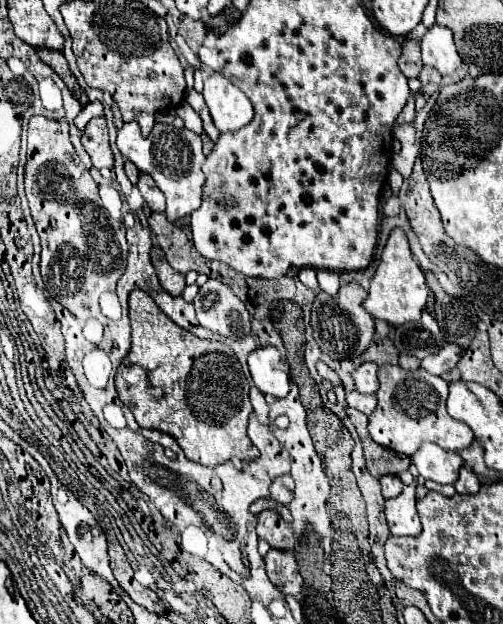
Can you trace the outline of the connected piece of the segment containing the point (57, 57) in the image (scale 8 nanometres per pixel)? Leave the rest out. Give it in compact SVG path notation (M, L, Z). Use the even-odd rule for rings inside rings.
M39 48L37 54L39 54L39 58L41 58L45 64L49 64L49 66L61 76L61 80L67 84L67 88L71 90L71 94L85 106L85 104L89 102L89 100L87 100L87 94L85 94L85 90L77 84L75 76L71 74L63 52L59 52L59 50L49 50L49 48Z

